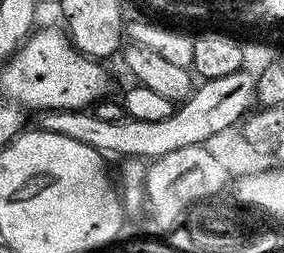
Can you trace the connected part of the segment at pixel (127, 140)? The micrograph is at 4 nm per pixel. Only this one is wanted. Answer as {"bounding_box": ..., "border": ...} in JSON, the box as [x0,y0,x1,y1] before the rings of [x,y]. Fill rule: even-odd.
{"bounding_box":[39,68,256,159],"border":[[[247,68],[234,71],[234,75],[222,75],[222,79],[207,79],[204,85],[197,84],[186,100],[173,108],[170,119],[161,119],[155,123],[146,123],[143,119],[128,117],[118,123],[106,123],[98,119],[92,111],[83,109],[45,109],[39,114],[39,128],[54,135],[66,135],[66,139],[78,139],[99,153],[111,155],[117,153],[120,159],[155,159],[169,155],[170,151],[182,147],[194,147],[208,143],[211,137],[224,133],[228,128],[239,126],[256,105],[255,72],[248,73]]]}

